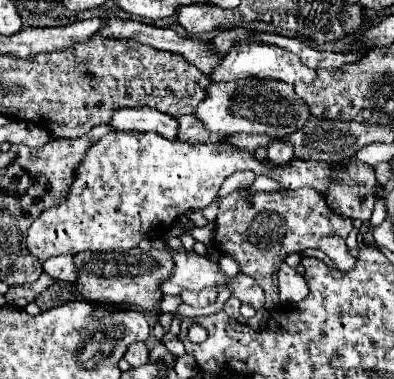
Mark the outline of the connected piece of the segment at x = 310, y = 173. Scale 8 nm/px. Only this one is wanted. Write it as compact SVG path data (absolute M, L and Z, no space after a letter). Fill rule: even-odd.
M108 132L84 154L80 172L76 172L76 180L68 190L68 200L44 210L32 222L26 236L28 250L38 260L46 260L82 250L128 250L138 246L142 238L162 238L188 210L206 208L222 182L238 170L266 174L284 184L284 188L316 188L324 192L332 212L352 220L370 220L374 210L374 186L378 182L374 168L364 162L348 162L342 172L332 172L330 162L302 158L294 158L282 168L268 168L268 162L258 162L248 150L232 148L230 144L186 144L166 140L154 132ZM328 178L338 180L338 188L326 190Z

